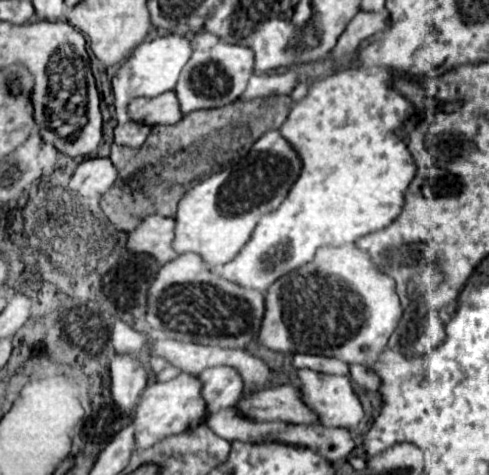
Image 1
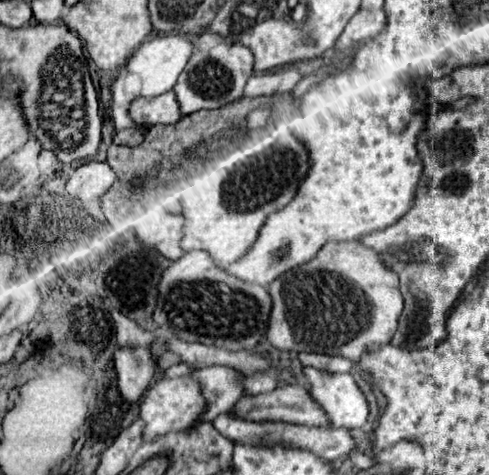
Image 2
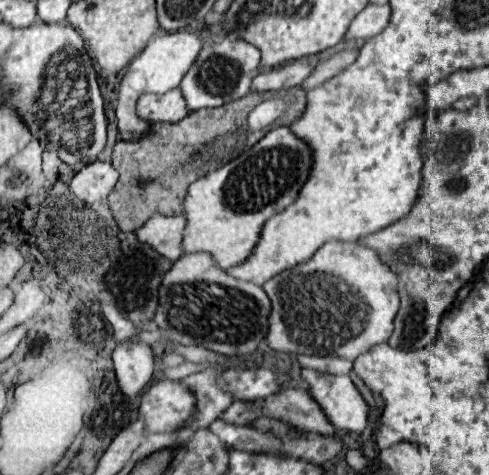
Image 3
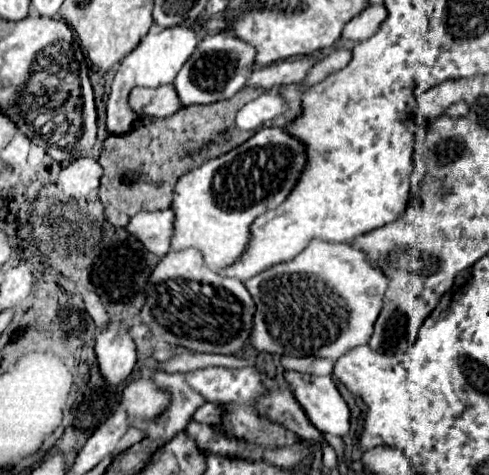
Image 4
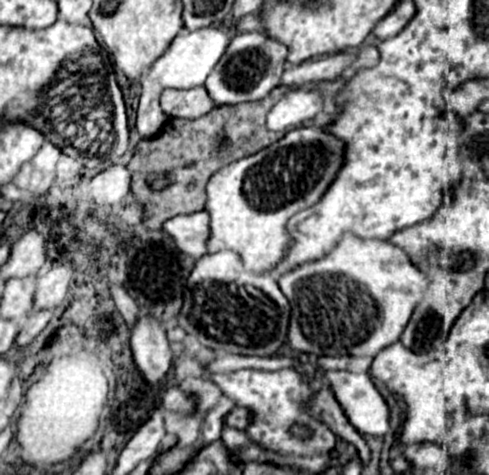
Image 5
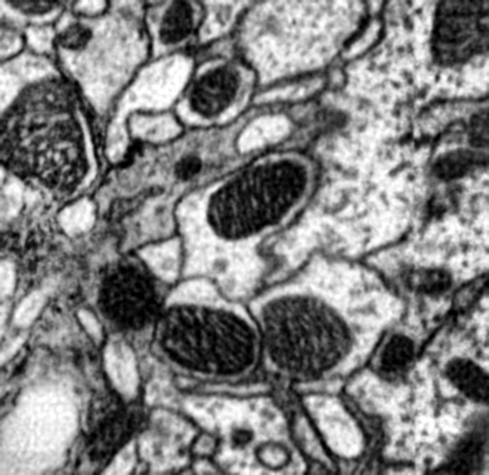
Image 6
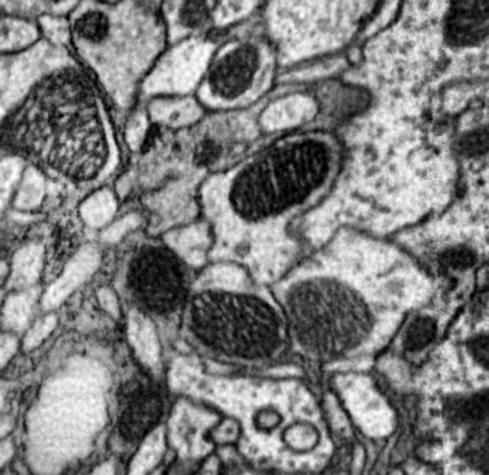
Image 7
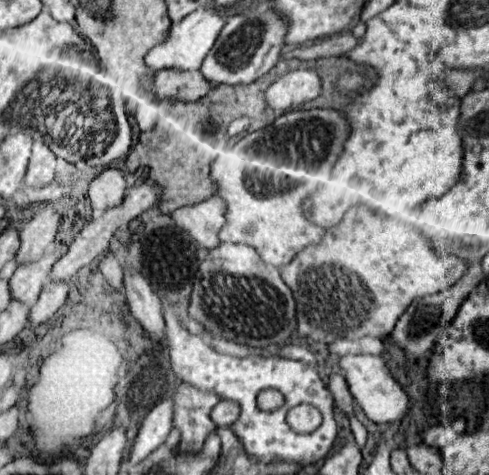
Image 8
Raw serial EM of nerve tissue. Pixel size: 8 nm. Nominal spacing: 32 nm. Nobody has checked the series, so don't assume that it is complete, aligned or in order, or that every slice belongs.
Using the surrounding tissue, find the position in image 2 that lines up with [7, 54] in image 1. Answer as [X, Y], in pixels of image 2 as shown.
[4, 56]

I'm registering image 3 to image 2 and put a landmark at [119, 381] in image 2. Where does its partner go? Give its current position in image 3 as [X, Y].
[116, 383]

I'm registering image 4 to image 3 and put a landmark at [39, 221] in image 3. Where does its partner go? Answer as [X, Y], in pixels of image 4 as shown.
[24, 212]

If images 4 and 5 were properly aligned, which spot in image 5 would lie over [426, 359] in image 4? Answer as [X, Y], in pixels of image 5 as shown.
[461, 356]

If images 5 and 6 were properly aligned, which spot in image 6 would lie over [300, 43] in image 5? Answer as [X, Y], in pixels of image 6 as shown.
[265, 68]

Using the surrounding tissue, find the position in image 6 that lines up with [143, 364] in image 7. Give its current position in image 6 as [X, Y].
[118, 378]

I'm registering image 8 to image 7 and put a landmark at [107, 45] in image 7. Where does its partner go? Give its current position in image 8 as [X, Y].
[109, 19]

